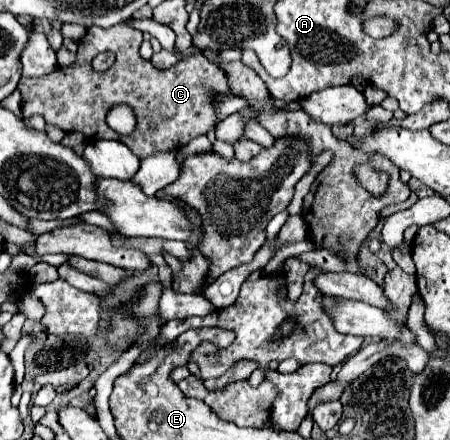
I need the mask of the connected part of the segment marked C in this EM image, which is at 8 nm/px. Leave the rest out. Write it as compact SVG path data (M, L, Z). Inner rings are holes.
M125 23L109 27L107 31L89 27L79 39L77 59L73 65L57 67L53 73L39 79L19 81L23 117L41 115L47 123L53 123L63 131L81 131L87 139L117 139L139 159L153 151L167 151L177 143L189 143L213 129L215 109L211 109L211 97L215 93L229 93L227 75L219 67L211 65L199 49L195 55L181 59L171 69L157 71L139 55L141 41L141 31L131 29ZM103 51L113 51L117 59L111 69L99 73L93 71L91 61ZM117 103L127 103L137 113L137 127L131 135L119 135L105 123L105 113Z

